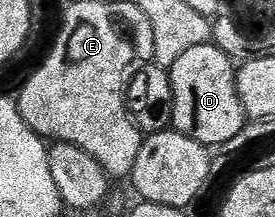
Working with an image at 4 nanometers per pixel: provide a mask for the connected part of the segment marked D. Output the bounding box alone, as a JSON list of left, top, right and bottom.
[168,42,248,150]

